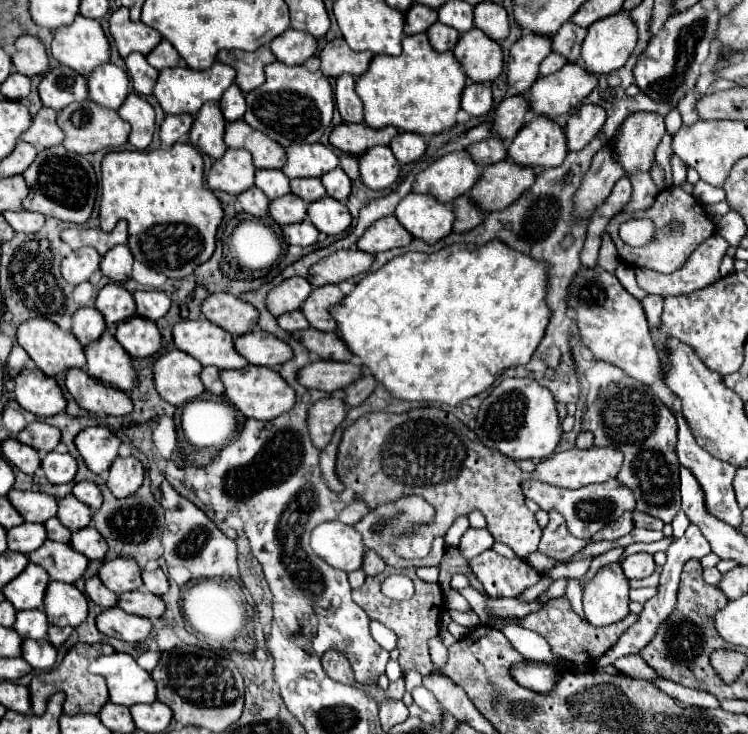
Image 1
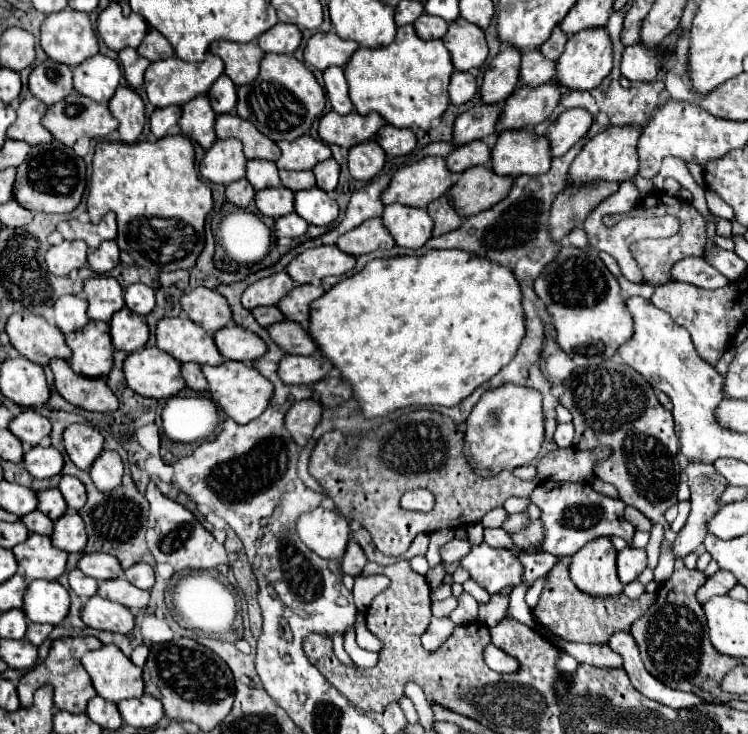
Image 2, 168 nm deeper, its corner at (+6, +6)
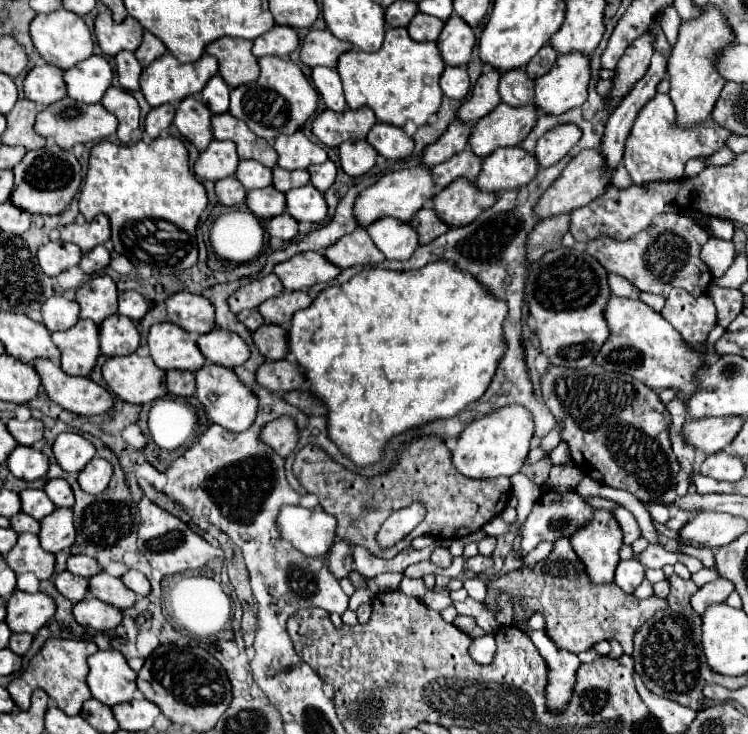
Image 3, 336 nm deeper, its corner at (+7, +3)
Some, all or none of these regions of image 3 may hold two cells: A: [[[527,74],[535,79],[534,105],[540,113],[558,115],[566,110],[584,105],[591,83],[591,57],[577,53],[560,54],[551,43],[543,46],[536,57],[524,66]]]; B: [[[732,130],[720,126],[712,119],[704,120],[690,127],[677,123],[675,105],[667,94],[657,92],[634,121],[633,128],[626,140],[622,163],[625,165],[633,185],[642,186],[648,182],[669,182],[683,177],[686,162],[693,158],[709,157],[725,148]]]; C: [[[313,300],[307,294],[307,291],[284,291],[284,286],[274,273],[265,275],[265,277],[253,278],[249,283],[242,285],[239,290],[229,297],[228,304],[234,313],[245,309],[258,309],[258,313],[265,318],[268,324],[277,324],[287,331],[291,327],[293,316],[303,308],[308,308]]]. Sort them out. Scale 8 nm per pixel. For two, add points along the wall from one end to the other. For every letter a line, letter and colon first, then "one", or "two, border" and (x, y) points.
A: two, border (558, 53), (547, 71), (535, 79)
B: one
C: two, border (284, 291), (267, 298), (258, 308)

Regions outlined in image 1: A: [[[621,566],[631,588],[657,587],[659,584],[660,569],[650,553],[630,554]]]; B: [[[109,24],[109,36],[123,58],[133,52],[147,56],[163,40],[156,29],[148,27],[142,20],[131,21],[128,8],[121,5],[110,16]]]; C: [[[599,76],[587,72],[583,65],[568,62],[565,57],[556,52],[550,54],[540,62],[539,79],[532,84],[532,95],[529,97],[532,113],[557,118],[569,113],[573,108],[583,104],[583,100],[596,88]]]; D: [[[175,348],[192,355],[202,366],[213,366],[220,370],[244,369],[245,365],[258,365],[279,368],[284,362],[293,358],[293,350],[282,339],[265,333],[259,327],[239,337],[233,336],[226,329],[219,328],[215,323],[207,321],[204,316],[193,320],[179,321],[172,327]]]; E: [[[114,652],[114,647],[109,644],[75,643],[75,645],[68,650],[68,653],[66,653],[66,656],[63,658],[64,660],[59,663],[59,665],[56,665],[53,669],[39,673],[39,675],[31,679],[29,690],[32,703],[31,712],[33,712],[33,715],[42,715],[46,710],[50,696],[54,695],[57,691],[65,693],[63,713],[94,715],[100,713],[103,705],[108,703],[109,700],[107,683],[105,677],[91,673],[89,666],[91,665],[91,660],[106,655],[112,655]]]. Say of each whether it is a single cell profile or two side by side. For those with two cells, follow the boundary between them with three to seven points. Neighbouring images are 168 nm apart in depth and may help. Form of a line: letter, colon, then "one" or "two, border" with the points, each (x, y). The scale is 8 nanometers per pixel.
A: two, border (657, 568), (652, 574), (639, 579), (631, 578), (629, 580)
B: one
C: two, border (568, 62), (554, 72), (540, 75)
D: two, border (235, 337), (233, 339), (235, 350), (248, 364)
E: one

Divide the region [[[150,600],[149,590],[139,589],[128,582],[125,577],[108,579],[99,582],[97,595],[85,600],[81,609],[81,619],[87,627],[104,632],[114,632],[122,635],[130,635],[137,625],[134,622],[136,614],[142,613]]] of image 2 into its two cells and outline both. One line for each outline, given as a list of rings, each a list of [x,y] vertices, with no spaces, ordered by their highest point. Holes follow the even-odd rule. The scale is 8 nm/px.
[[[125,577],[99,582],[97,594],[103,599],[120,603],[130,612],[136,614],[142,613],[150,600],[149,590],[139,589],[139,587],[128,582]]]
[[[98,594],[85,600],[81,609],[81,619],[87,627],[122,635],[131,634],[137,625],[134,617],[137,617],[136,613],[130,612],[120,603],[103,599]]]

